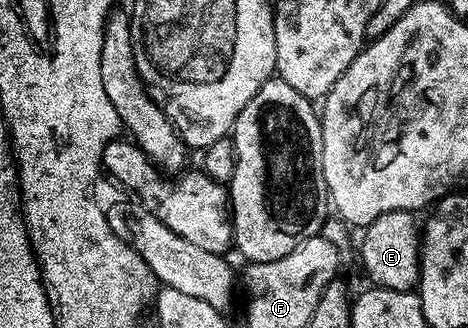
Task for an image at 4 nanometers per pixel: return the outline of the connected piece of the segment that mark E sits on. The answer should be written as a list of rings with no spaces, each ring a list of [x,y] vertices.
[[[411,211],[382,213],[363,228],[364,240],[360,243],[360,263],[368,274],[368,283],[395,291],[411,291],[420,278],[420,248],[422,231],[416,227],[417,216]]]

